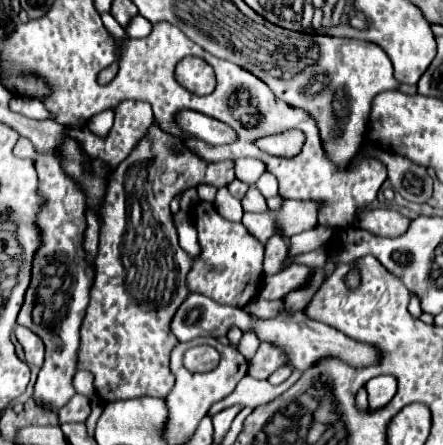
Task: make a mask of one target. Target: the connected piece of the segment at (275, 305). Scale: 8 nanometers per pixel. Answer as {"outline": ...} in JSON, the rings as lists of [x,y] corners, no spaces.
{"outline":[[[253,297],[243,309],[255,319],[271,319],[271,317],[279,315],[279,311],[283,309],[283,303],[281,301],[265,301],[261,297]]]}

